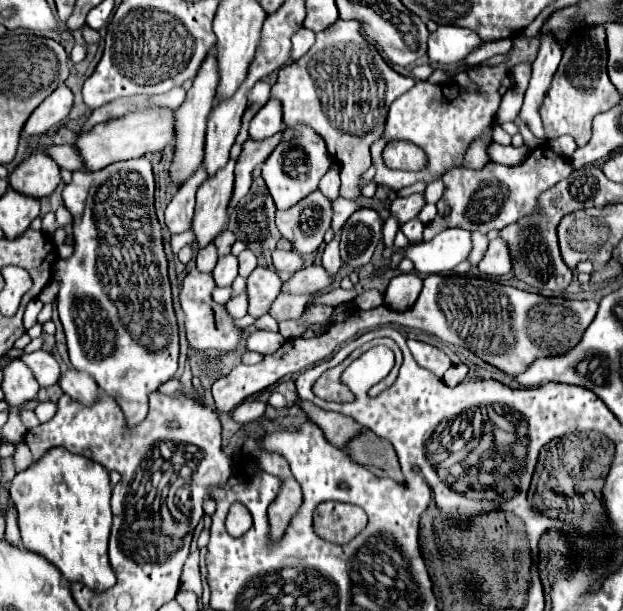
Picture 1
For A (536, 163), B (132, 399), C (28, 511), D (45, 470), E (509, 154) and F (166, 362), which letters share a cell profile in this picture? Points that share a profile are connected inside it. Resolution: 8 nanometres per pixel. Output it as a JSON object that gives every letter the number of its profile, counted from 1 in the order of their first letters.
{"A":1,"B":2,"C":3,"D":3,"E":4,"F":2}

